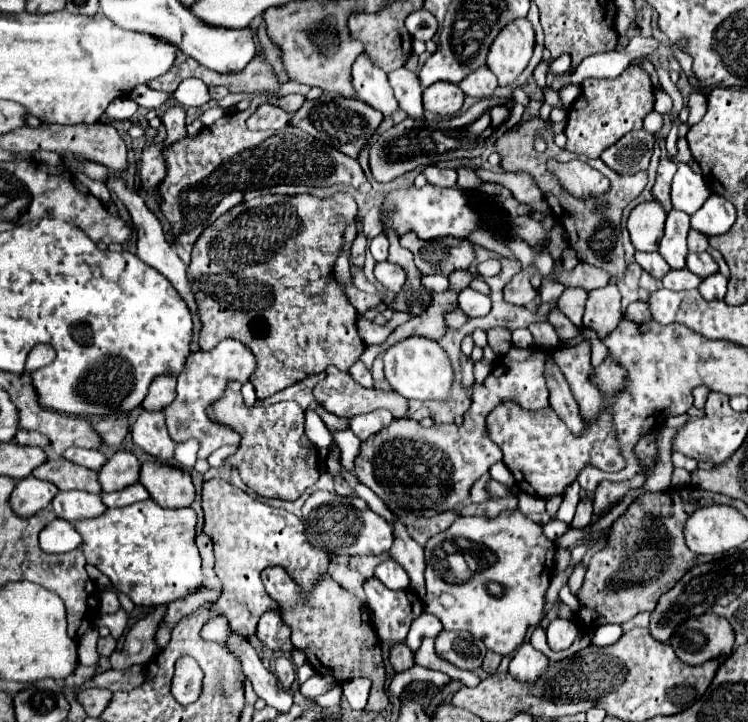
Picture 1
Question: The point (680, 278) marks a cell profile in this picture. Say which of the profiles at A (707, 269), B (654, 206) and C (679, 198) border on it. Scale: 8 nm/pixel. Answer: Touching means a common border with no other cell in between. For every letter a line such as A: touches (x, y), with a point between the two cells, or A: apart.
A: touches (693, 272)
B: apart
C: apart

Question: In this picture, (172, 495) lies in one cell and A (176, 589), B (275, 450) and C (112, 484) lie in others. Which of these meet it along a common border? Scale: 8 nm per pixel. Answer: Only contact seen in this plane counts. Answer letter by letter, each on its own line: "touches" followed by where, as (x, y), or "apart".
A: touches (167, 508)
B: apart
C: touches (139, 473)

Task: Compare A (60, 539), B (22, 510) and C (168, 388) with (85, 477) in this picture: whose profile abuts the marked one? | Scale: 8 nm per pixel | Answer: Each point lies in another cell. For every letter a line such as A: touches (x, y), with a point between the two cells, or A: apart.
A: apart
B: touches (46, 480)
C: apart

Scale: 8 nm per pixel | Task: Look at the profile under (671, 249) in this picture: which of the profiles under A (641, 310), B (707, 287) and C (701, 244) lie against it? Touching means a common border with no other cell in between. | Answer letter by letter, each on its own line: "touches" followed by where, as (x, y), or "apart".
A: apart
B: apart
C: touches (686, 240)

